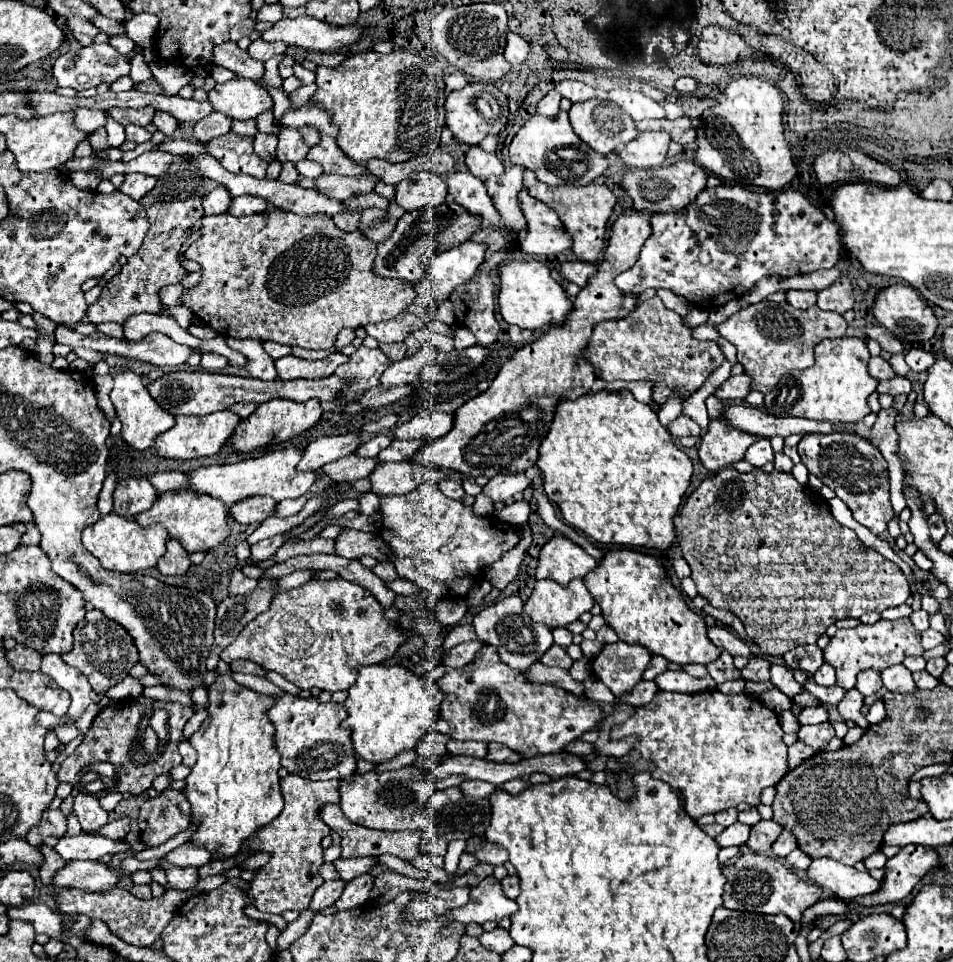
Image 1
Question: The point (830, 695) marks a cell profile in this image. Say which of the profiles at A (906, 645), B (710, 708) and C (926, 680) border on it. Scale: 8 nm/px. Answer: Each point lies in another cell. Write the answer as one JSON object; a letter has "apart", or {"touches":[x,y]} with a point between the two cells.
{"A":{"touches":[841,686]},"B":"apart","C":"apart"}

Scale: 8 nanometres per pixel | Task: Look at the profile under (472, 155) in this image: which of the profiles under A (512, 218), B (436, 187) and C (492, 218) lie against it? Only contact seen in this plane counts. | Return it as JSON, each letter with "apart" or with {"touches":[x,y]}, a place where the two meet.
{"A":{"touches":[496,175]},"B":"apart","C":{"touches":[474,174]}}

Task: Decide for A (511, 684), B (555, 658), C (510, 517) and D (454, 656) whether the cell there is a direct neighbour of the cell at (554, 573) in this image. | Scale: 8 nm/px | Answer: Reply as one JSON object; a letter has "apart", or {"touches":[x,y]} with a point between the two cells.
{"A":"apart","B":"apart","C":"apart","D":"apart"}

